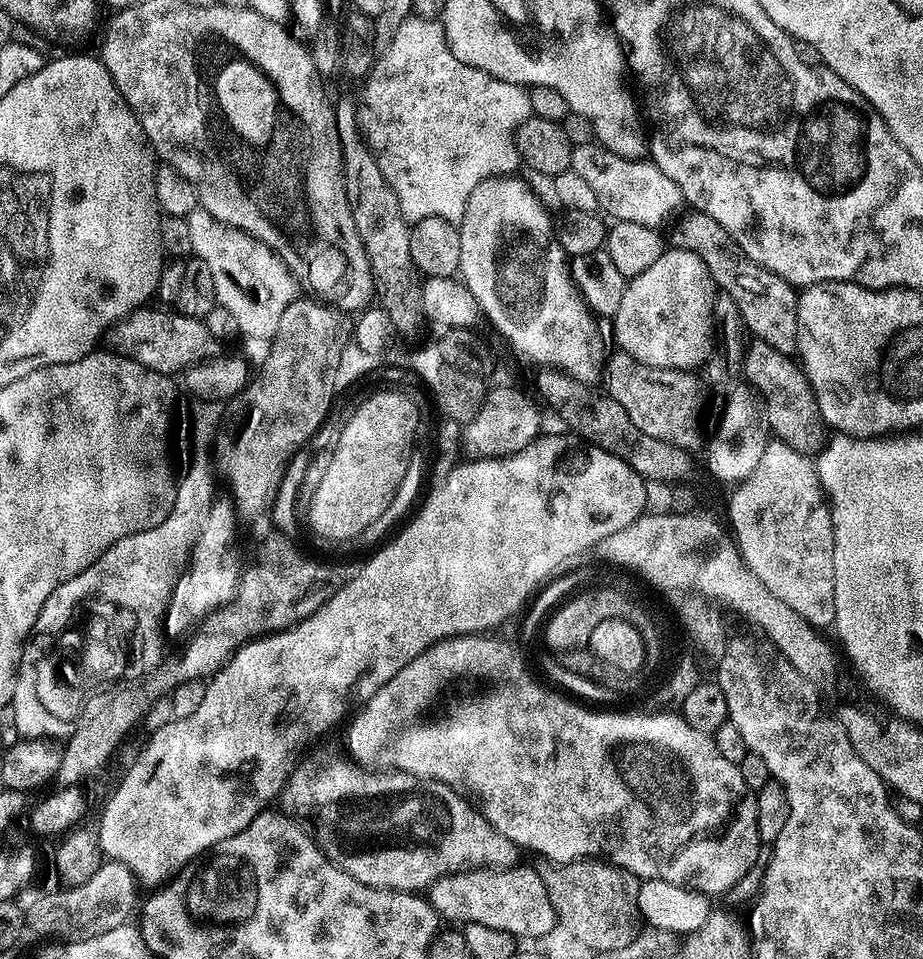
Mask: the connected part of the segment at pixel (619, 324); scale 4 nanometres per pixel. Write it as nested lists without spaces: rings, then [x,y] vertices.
[[[669,247],[654,262],[654,266],[642,270],[642,274],[631,277],[625,283],[624,293],[618,302],[612,328],[616,331],[619,351],[633,356],[639,364],[655,368],[683,368],[696,370],[707,365],[714,343],[714,302],[717,294],[716,283],[710,270],[698,254],[685,248]]]

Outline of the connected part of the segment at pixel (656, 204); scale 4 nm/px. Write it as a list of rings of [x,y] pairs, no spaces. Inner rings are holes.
[[[595,142],[590,144],[576,144],[572,149],[572,166],[571,170],[578,174],[589,184],[596,195],[596,203],[613,221],[625,220],[626,222],[642,222],[642,226],[663,229],[664,223],[668,220],[668,215],[676,208],[676,203],[681,203],[680,188],[662,174],[662,170],[649,162],[647,159],[631,160],[622,158],[622,154],[614,154],[606,150],[601,144]]]

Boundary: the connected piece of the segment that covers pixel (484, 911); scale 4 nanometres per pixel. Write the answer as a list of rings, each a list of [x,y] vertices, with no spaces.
[[[472,866],[467,870],[451,871],[431,881],[430,907],[433,913],[440,915],[441,912],[450,920],[460,920],[464,924],[482,922],[486,926],[498,926],[500,930],[506,930],[517,938],[535,937],[541,931],[544,911],[547,913],[550,908],[548,887],[542,882],[535,867],[528,868],[525,872],[522,868],[517,866],[505,870]]]

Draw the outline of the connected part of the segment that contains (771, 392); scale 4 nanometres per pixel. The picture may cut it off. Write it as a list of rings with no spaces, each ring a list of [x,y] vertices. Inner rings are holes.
[[[753,339],[747,345],[742,376],[762,401],[762,416],[772,427],[771,435],[786,446],[805,454],[819,453],[826,443],[824,415],[804,376],[803,369],[789,355],[779,352],[765,340]],[[765,416],[765,417],[764,417]]]

